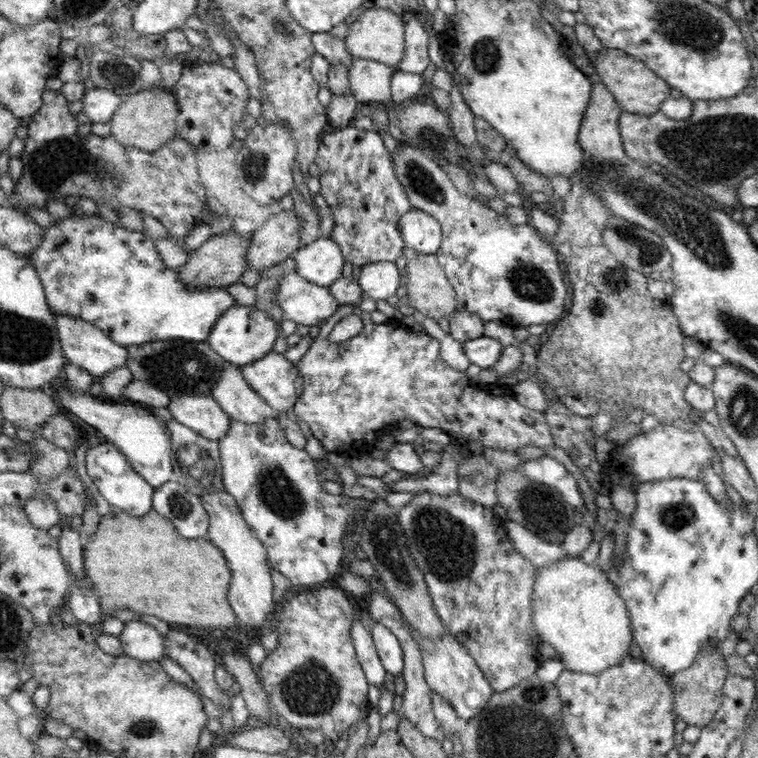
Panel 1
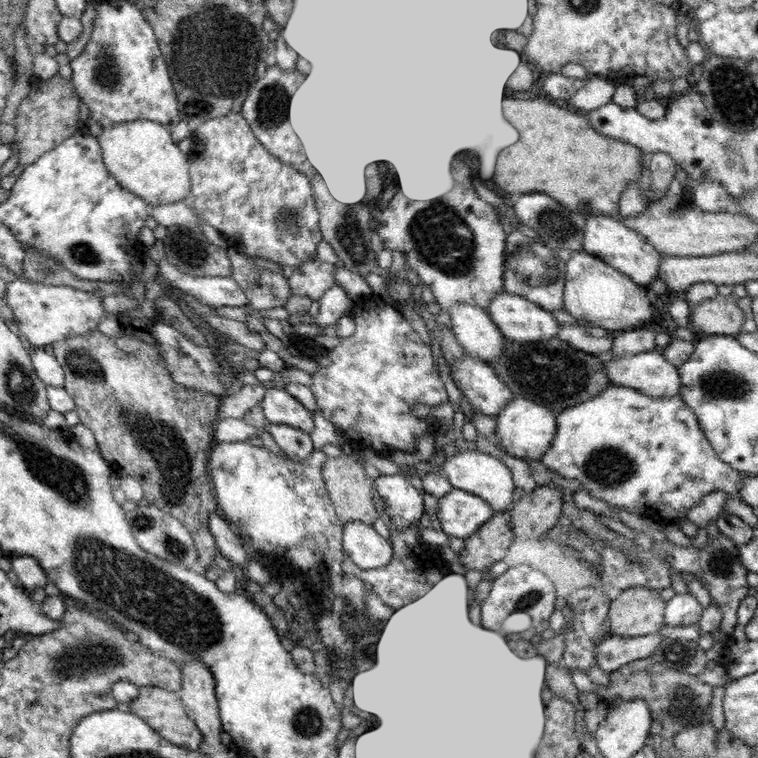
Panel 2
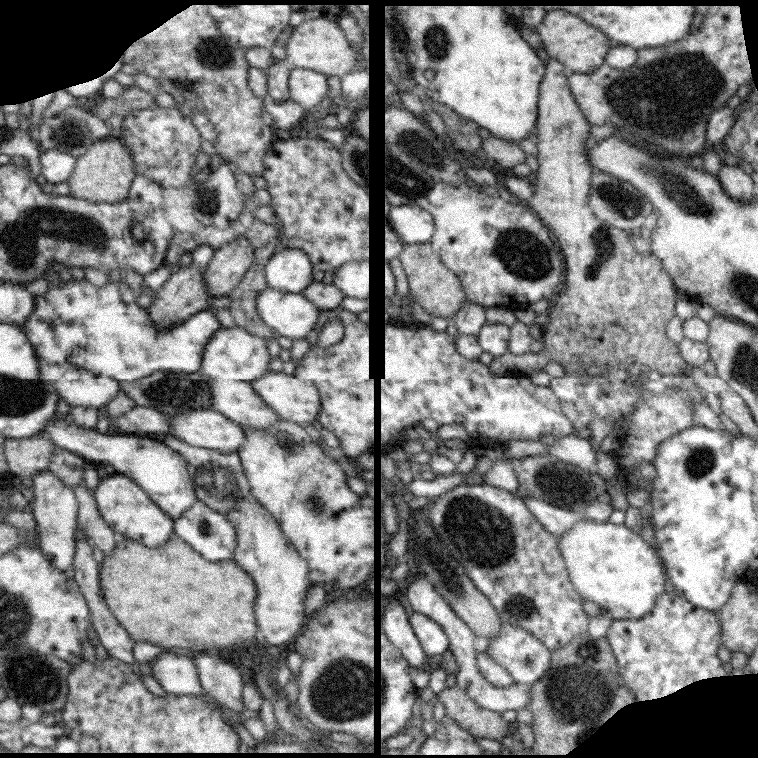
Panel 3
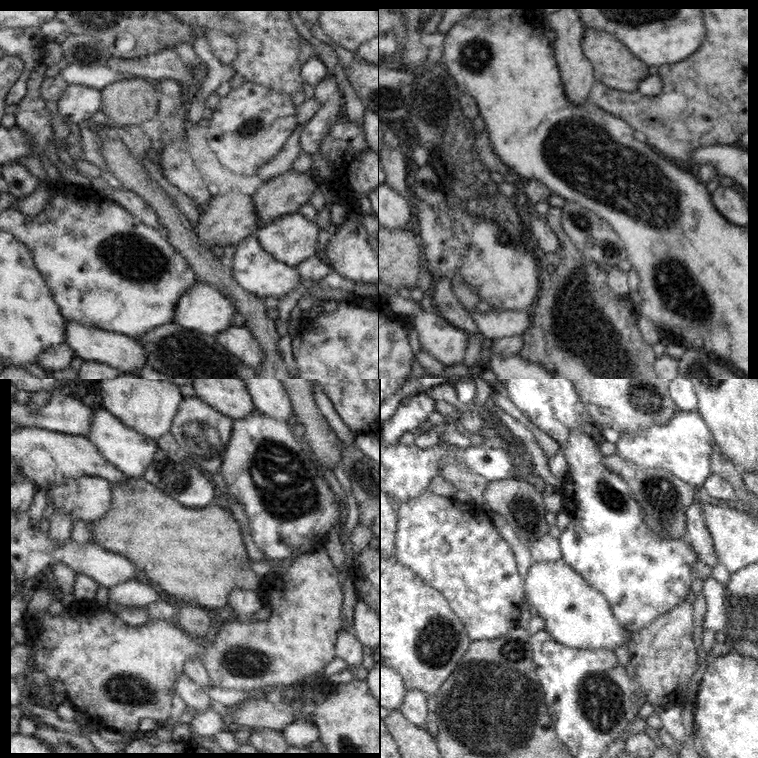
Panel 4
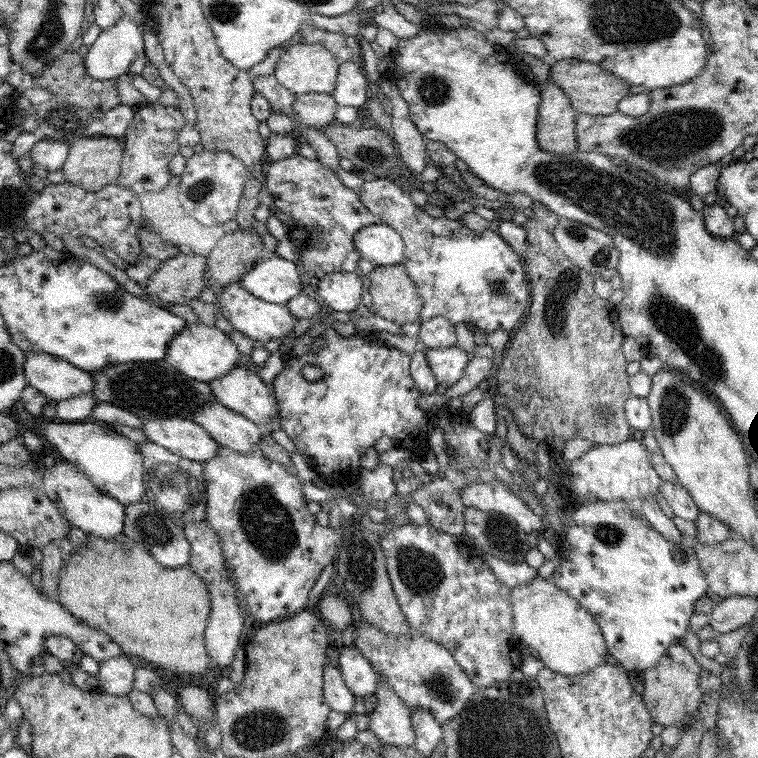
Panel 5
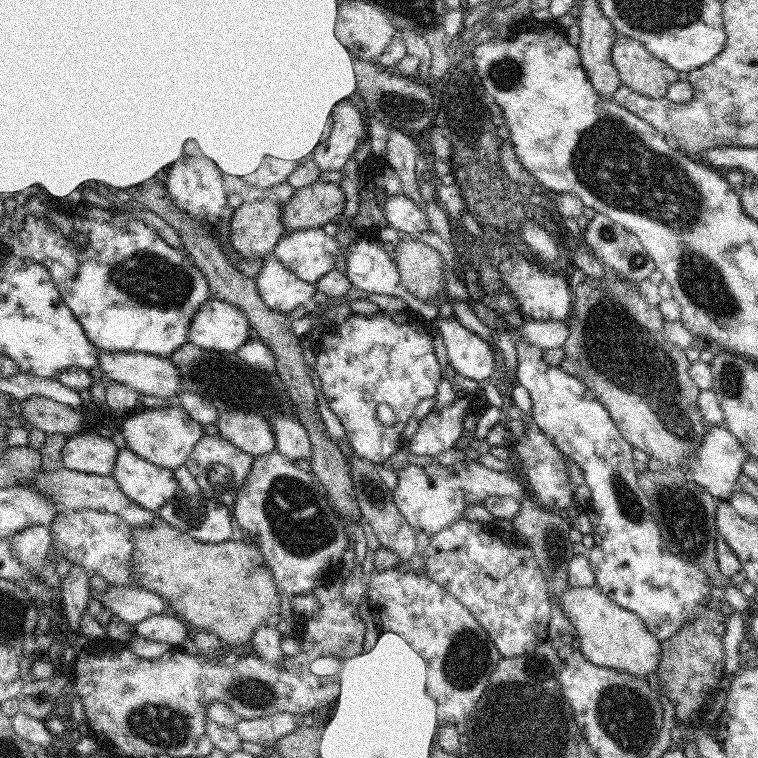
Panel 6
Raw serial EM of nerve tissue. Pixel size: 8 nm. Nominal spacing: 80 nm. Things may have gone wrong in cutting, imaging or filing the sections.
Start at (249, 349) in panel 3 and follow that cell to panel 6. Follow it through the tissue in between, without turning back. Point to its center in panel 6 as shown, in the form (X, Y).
(219, 326)

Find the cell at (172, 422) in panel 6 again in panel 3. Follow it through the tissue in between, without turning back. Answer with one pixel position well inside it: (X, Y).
(162, 472)

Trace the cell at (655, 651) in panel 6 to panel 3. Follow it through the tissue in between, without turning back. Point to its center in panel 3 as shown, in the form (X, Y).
(610, 564)

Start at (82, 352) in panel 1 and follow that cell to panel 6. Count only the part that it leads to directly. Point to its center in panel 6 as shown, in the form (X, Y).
(156, 376)

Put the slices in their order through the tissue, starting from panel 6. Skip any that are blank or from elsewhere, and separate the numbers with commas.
6, 4, 2, 5, 1, 3

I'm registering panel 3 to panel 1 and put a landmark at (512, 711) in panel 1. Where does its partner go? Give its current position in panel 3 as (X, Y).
(571, 665)

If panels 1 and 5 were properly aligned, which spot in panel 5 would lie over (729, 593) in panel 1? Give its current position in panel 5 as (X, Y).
(684, 601)

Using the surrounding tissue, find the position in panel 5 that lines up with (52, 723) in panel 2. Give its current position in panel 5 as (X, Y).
(719, 67)

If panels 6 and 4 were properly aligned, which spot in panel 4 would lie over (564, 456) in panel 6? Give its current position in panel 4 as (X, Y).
(540, 437)

